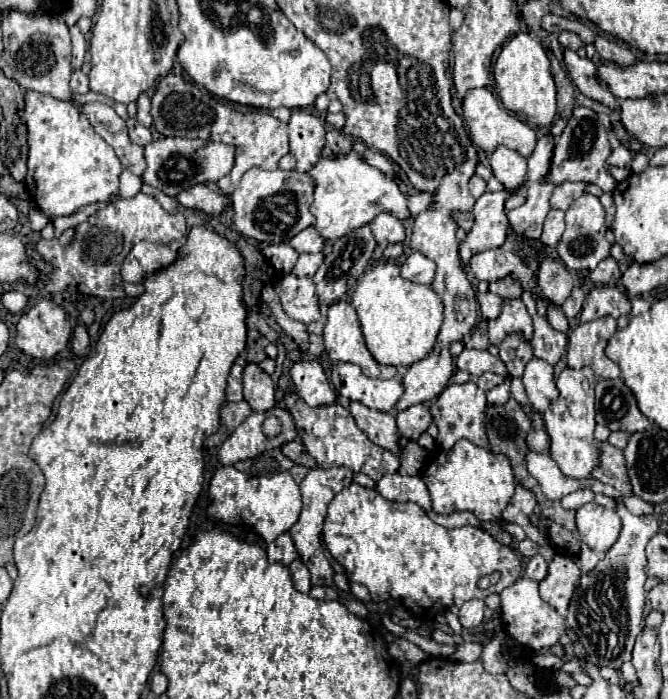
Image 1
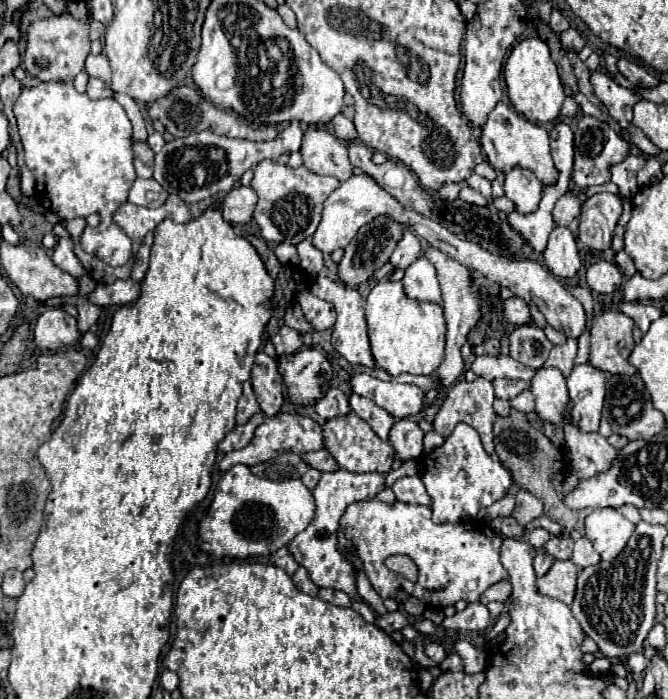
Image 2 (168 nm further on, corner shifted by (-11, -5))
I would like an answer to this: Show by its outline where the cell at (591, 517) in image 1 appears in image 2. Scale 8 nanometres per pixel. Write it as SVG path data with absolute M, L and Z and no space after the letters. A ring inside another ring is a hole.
M595 508L585 518L585 536L591 540L601 560L613 560L625 548L633 530L635 524L623 518L615 508Z

